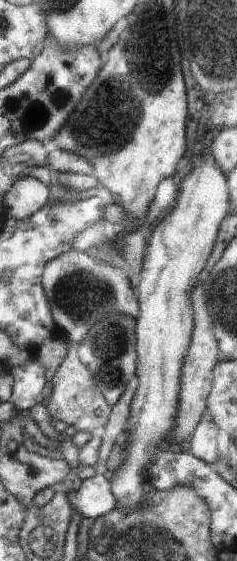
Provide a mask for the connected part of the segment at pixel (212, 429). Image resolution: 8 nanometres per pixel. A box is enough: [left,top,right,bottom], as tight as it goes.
[188,409,220,467]

